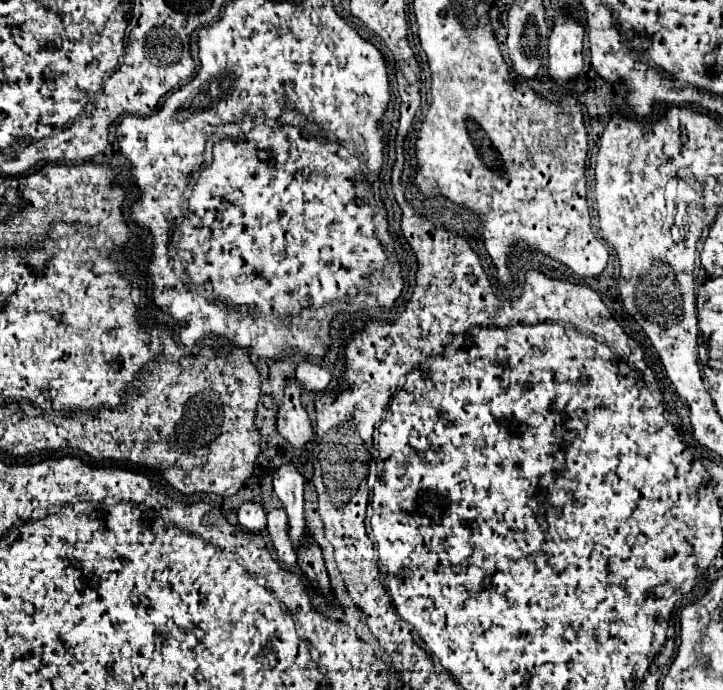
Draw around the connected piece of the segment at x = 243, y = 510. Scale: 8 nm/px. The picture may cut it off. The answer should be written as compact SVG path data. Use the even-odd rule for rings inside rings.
M244 502L238 508L238 522L242 528L250 530L250 532L260 532L262 528L266 528L266 512L262 508L260 502Z

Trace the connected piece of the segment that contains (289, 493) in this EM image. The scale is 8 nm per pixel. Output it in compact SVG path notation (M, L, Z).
M288 462L282 464L274 472L274 492L282 502L282 508L288 514L290 524L290 538L294 542L294 550L298 550L300 540L306 534L306 522L304 522L304 476L298 472L298 468Z

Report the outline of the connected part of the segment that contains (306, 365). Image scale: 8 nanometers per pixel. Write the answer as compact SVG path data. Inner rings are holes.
M304 360L304 362L300 362L296 366L296 378L302 382L302 386L306 390L322 392L328 386L328 382L330 382L330 372L318 362Z

